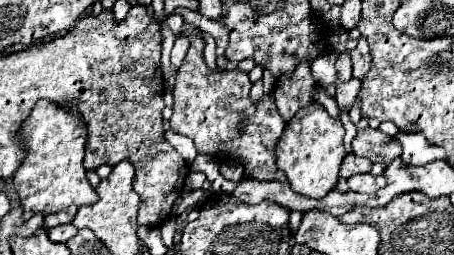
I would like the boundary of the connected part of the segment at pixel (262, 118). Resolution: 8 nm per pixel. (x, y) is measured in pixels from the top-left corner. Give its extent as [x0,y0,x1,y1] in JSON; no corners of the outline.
[170,24,284,180]

